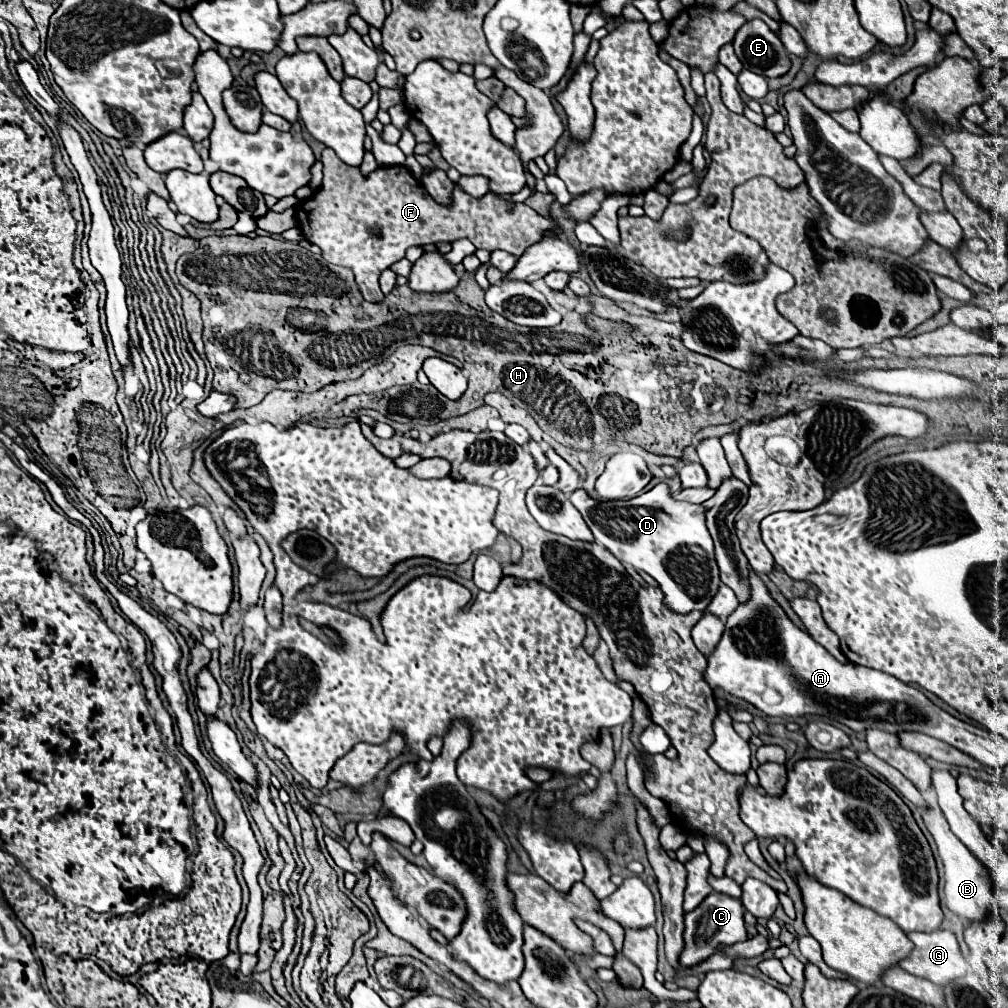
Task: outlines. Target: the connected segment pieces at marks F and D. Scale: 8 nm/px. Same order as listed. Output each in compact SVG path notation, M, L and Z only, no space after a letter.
M331 148L323 150L321 162L323 186L311 198L297 204L297 220L303 236L321 248L321 256L327 262L353 270L359 292L367 302L385 298L379 288L379 276L385 268L405 258L411 246L469 238L477 248L489 252L505 250L521 256L525 248L543 238L545 230L561 234L553 220L537 214L523 202L509 206L507 198L491 192L483 198L473 198L459 184L453 188L451 204L443 206L427 194L407 166L379 166L363 176L361 168L347 166Z
M657 484L653 486L649 492L633 498L633 500L625 500L625 502L599 502L593 500L591 496L587 496L587 492L583 488L577 488L575 492L569 494L573 506L581 512L583 520L587 522L587 526L591 528L595 542L603 544L615 558L619 558L621 562L631 564L635 570L643 570L649 576L653 576L659 582L659 588L665 594L665 602L669 604L669 608L673 608L675 612L687 614L691 610L705 610L711 602L711 598L717 594L719 590L719 566L715 562L715 550L713 550L713 542L703 518L703 504L689 504L689 502L681 502L675 500L669 494L669 486L667 484Z

